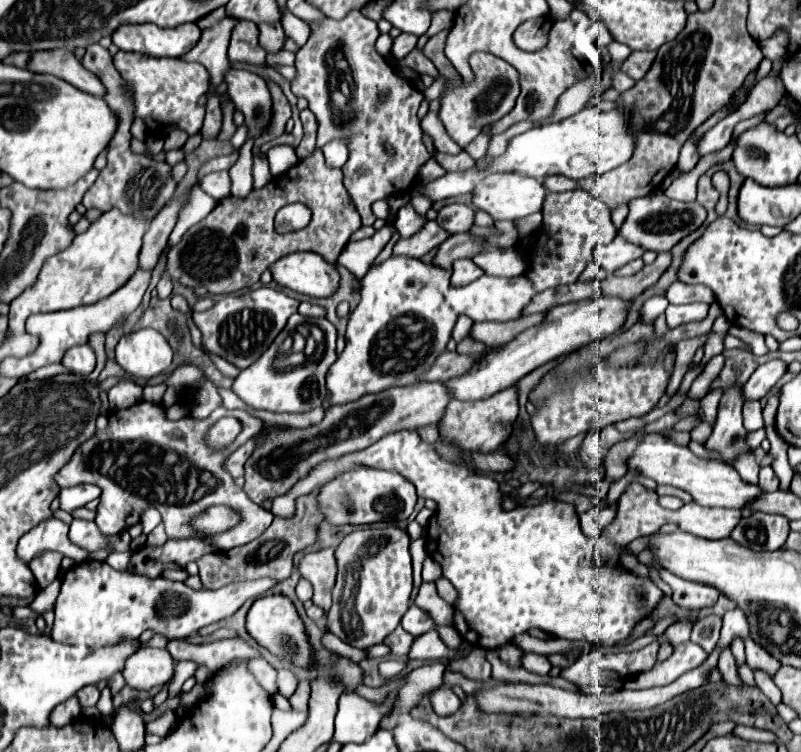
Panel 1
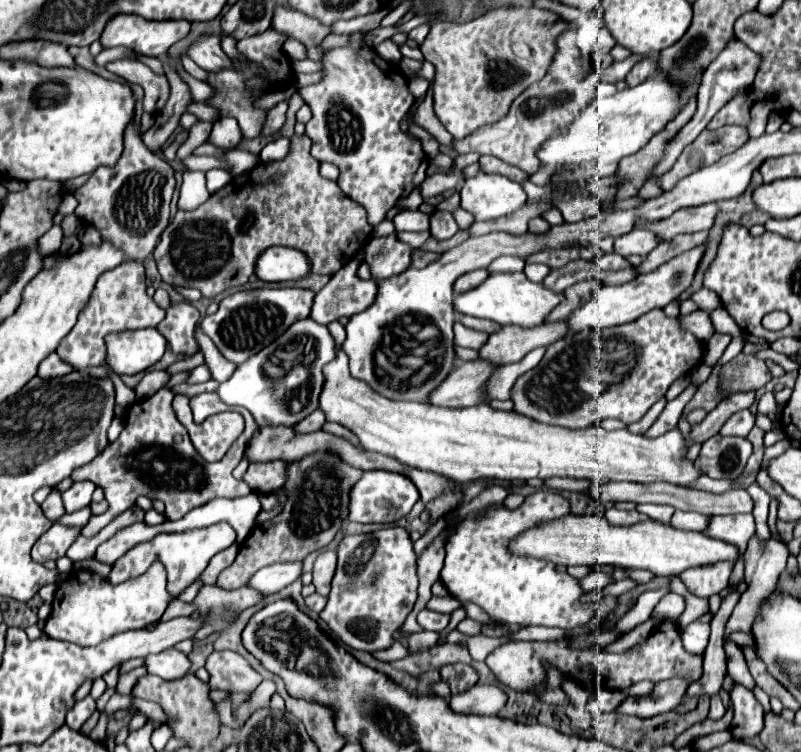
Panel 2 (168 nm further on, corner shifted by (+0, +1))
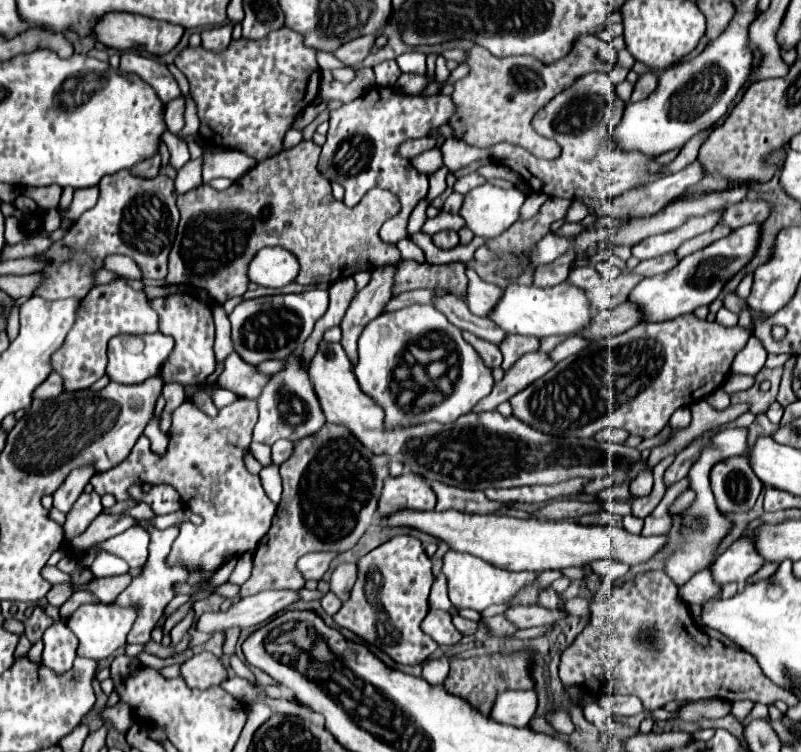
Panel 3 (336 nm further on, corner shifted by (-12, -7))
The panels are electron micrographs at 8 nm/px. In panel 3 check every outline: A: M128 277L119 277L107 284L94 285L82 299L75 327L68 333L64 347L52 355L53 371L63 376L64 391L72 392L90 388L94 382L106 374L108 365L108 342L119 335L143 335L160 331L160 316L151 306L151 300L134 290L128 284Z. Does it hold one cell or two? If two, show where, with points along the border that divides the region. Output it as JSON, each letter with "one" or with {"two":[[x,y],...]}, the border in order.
{"A":"one"}

